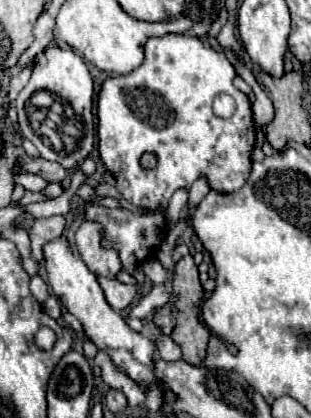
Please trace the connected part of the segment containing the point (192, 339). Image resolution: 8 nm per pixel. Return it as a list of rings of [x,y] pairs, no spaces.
[[[183,256],[175,264],[175,274],[173,274],[173,296],[165,306],[161,306],[155,312],[153,322],[161,328],[163,334],[167,334],[183,352],[183,360],[189,362],[191,366],[197,366],[205,354],[207,354],[207,342],[211,338],[209,328],[199,320],[199,302],[203,298],[203,288],[199,282],[199,272],[193,262],[193,256]]]

